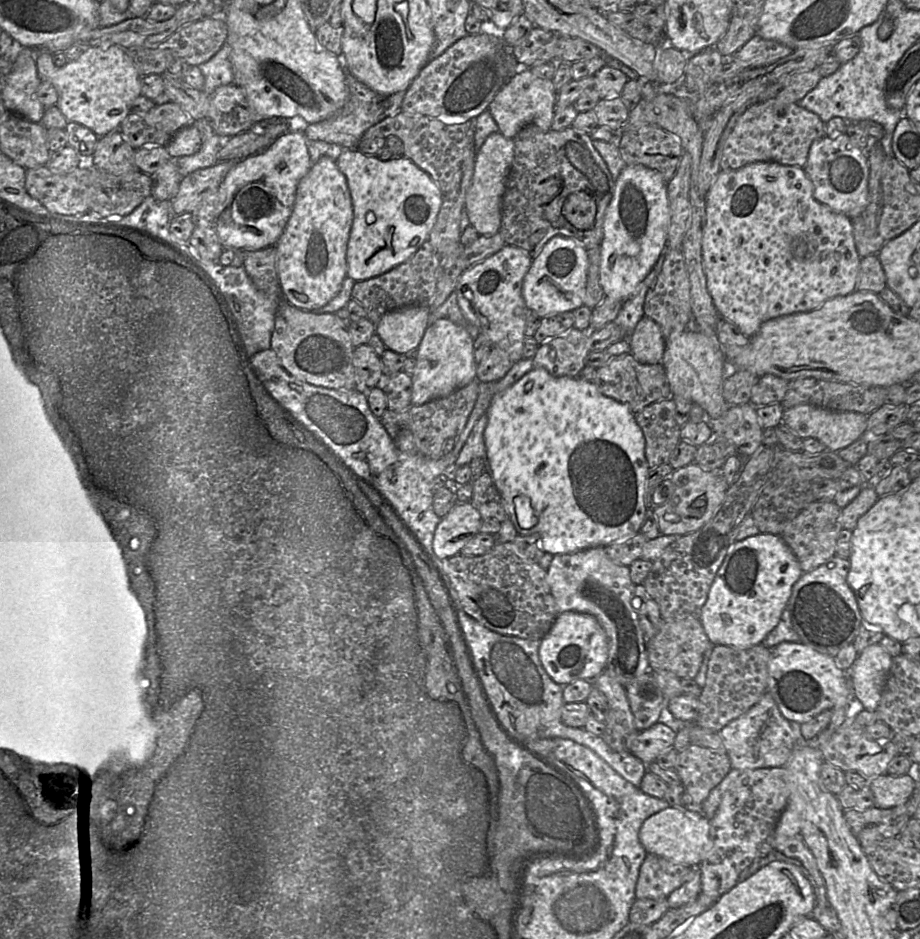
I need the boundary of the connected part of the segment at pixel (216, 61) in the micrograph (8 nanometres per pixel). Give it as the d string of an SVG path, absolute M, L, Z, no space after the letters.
M227 41L212 58L197 67L205 78L202 91L208 96L218 87L234 83L231 46Z

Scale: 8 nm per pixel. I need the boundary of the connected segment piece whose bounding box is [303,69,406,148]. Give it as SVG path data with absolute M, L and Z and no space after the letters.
M345 70L347 97L343 106L333 116L304 128L309 141L324 141L342 148L358 148L364 132L386 117L395 115L401 110L406 91L399 91L389 96L382 96L360 82L353 74Z

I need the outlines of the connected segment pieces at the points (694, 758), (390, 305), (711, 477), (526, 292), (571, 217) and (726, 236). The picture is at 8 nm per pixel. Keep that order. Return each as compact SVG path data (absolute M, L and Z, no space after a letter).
M690 744L680 752L676 772L691 798L691 805L686 809L700 812L703 801L731 769L727 754L720 754L695 744Z
M426 241L406 262L380 276L357 281L352 289L352 299L364 307L367 318L375 326L390 311L410 306L429 308L436 292L436 277L439 264L440 258L438 254L434 247Z
M694 463L674 470L669 477L675 484L675 491L671 499L665 504L652 508L650 512L653 513L657 520L659 530L662 535L686 535L703 527L721 508L725 500L727 490L730 486L721 469L705 471Z
M555 236L532 259L522 284L522 297L529 313L539 318L572 312L585 305L589 258L588 251L574 239Z
M578 191L567 196L561 213L575 229L589 229L593 226L596 215L594 199L585 192Z
M755 162L732 171L720 171L706 195L706 219L701 242L702 264L707 290L720 317L730 321L745 336L754 337L767 321L798 312L812 311L827 301L849 295L857 290L857 275L861 257L858 255L850 219L826 207L814 197L813 183L804 168L775 162Z

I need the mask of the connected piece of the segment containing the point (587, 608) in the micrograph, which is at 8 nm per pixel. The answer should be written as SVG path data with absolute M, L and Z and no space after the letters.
M595 547L553 556L546 578L559 614L566 611L590 614L604 629L609 642L606 670L623 687L651 672L646 639L634 604L635 584L629 567L613 562L604 547Z

